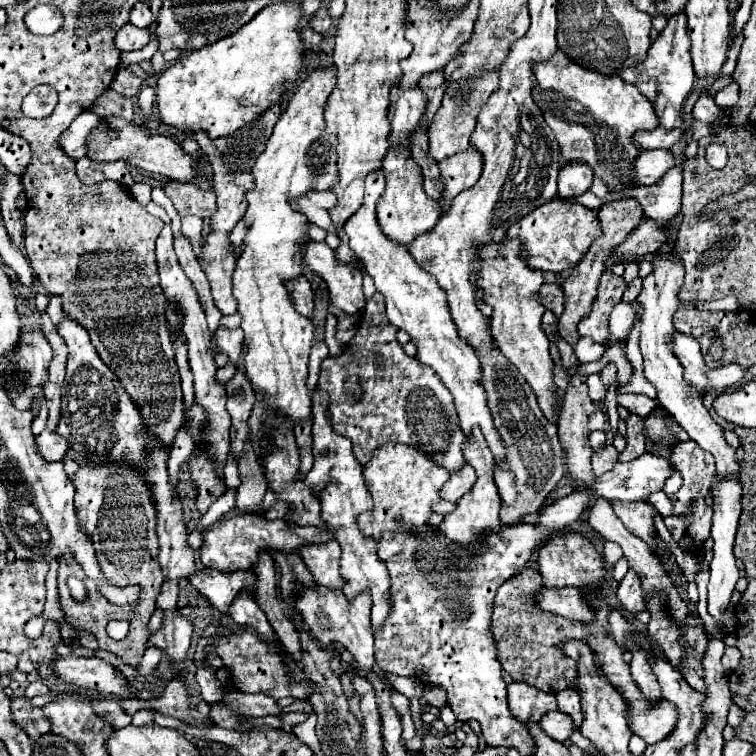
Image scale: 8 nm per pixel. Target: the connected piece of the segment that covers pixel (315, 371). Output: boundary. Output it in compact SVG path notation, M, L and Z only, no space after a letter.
M324 340L313 345L310 351L308 364L307 385L310 392L317 386L322 361L329 355L329 350Z

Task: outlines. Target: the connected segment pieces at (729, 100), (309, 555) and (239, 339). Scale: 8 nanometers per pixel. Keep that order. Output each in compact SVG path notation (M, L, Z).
M730 83L730 85L728 85L728 87L724 87L722 91L714 93L714 101L716 101L716 105L718 105L720 109L730 109L730 107L734 107L734 105L736 105L738 95L740 95L738 85L736 85L736 83Z
M336 539L324 545L306 545L300 549L300 555L314 577L316 585L328 589L344 589L344 577L340 575L340 545Z
M220 327L216 331L216 337L212 339L212 349L216 343L216 351L224 353L228 357L228 363L236 364L243 347L244 332L241 328L235 330Z

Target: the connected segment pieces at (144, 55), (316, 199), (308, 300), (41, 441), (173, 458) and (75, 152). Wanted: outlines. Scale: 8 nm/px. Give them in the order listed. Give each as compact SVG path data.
M156 19L150 23L150 43L138 51L126 51L122 53L122 65L128 65L128 63L140 63L140 61L146 61L146 59L152 59L152 55L158 51L158 37L156 37Z
M308 191L306 195L298 197L294 201L296 209L300 209L300 213L304 213L308 217L310 223L330 231L330 233L336 233L332 221L330 221L330 215L328 215L328 209L336 205L336 195L332 191Z
M300 277L300 281L296 281L296 285L292 285L292 299L294 299L296 311L300 311L306 317L312 315L312 311L314 311L314 293L312 293L312 287L310 287L306 277Z
M42 431L36 437L36 445L40 449L40 455L46 461L62 461L66 451L70 449L68 441L64 437L60 437L58 433L52 433L52 431Z
M180 427L180 433L176 433L172 449L170 449L170 459L168 459L168 477L170 477L170 485L178 485L178 473L180 473L180 465L190 457L192 453L192 437L188 437L188 431L184 427Z
M84 111L60 137L60 145L64 153L68 153L74 159L80 159L86 155L86 139L90 137L92 129L100 123L100 117L94 111Z

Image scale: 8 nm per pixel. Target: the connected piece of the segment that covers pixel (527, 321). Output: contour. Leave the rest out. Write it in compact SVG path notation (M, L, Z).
M504 239L502 245L486 245L480 251L484 265L480 273L474 273L476 285L484 289L484 303L492 305L492 337L498 349L508 357L508 361L520 371L536 393L538 405L550 423L558 423L562 409L562 397L554 383L554 361L550 357L550 341L542 329L544 305L540 303L540 287L544 285L544 275L528 267L526 261L518 257L518 245L512 239Z

